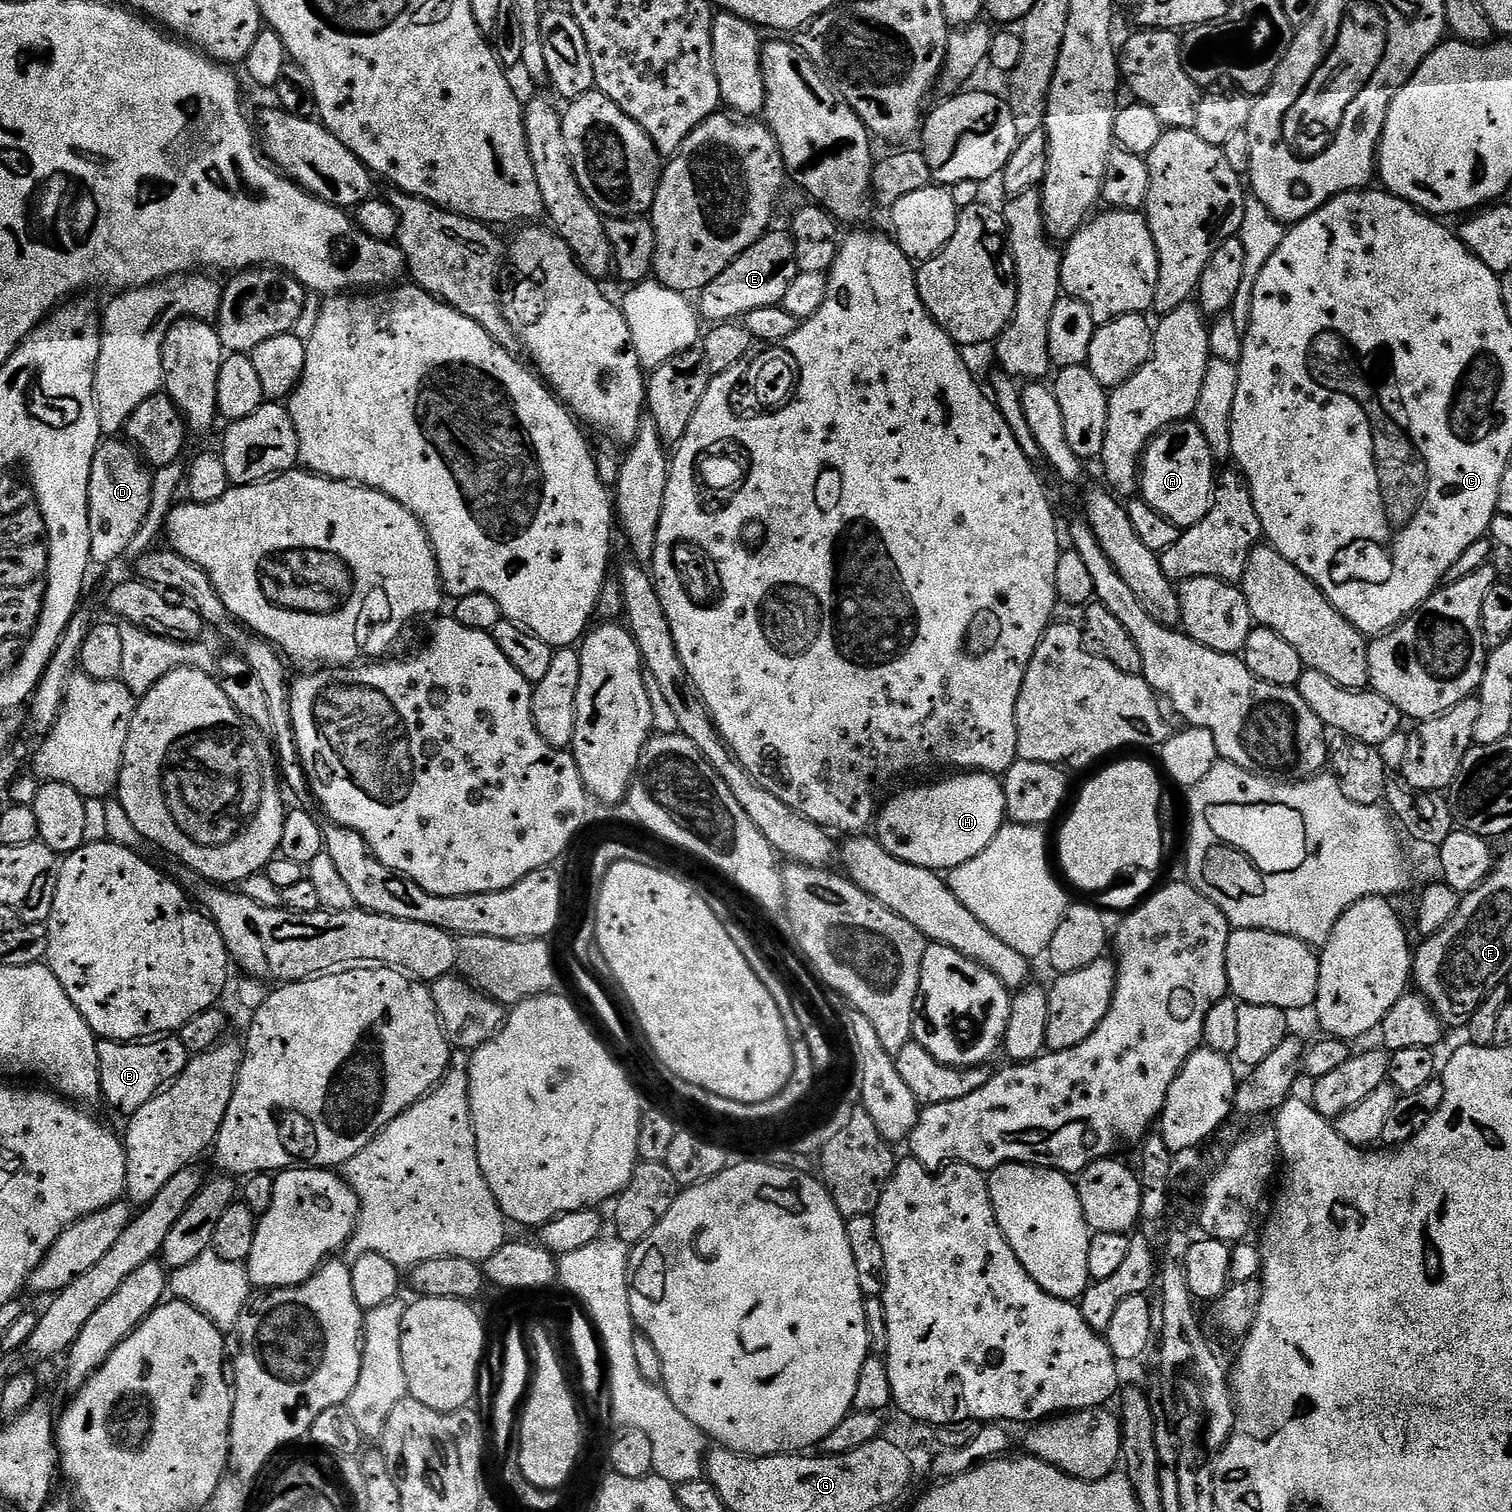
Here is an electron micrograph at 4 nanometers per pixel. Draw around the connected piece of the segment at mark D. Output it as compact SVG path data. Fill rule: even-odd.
M116 438L103 441L91 466L87 518L90 523L91 558L95 565L104 566L125 555L150 508L151 473L131 445L118 441Z

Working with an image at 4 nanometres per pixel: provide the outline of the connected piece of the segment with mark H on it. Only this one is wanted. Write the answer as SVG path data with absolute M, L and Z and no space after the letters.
M965 771L949 776L952 776L949 780L940 780L937 784L920 784L917 788L898 793L885 804L883 801L874 820L874 836L887 852L894 854L894 858L944 874L970 862L970 858L978 858L978 854L982 854L982 850L994 842L1008 815L1003 783L990 772Z

